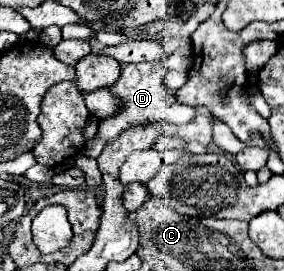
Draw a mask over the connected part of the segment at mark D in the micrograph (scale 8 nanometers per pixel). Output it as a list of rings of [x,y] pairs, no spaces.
[[[179,50],[175,54],[165,56],[159,62],[125,64],[119,80],[111,88],[111,94],[121,100],[119,110],[117,110],[117,114],[99,120],[97,136],[85,144],[85,154],[91,158],[97,158],[111,140],[115,140],[121,132],[135,128],[135,126],[145,126],[145,124],[153,124],[153,122],[167,122],[167,124],[175,124],[175,126],[189,124],[195,118],[195,110],[191,106],[177,102],[177,98],[171,96],[167,92],[167,88],[163,86],[163,76],[165,76],[167,68],[189,68],[189,66],[185,66],[187,62],[191,64],[191,50]]]

